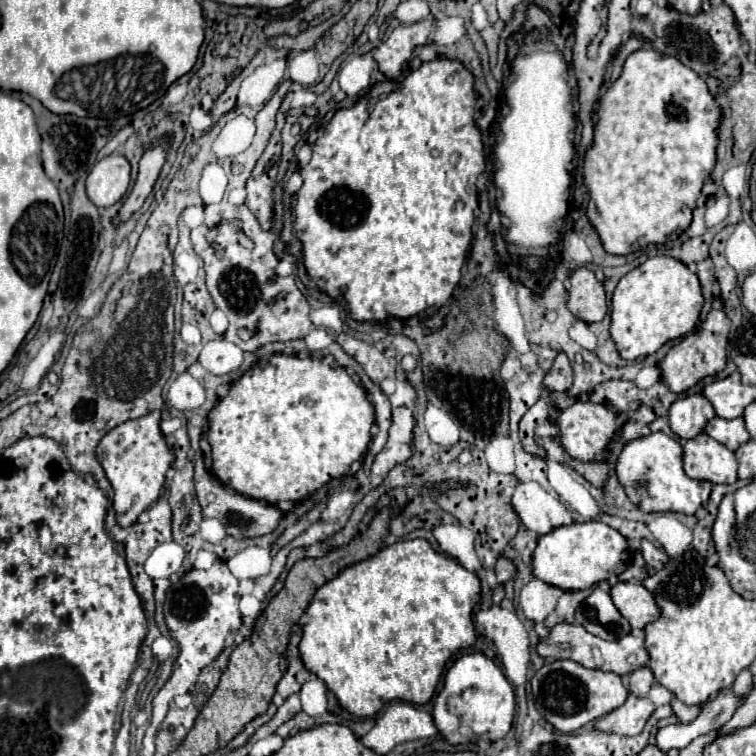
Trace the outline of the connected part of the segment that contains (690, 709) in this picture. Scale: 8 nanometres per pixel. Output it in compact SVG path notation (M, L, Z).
M671 694L671 708L673 708L673 712L675 712L675 716L681 720L681 722L691 722L697 714L699 714L699 708L697 706L687 706L687 704L683 704L683 702L679 702L673 694Z

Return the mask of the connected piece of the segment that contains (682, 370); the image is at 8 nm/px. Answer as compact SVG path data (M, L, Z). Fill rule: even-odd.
M711 310L707 318L687 336L683 336L679 342L671 346L667 356L661 362L661 374L667 382L669 390L675 394L685 392L687 388L695 386L705 376L713 376L725 368L725 348L727 348L727 336L729 336L729 318L723 310Z

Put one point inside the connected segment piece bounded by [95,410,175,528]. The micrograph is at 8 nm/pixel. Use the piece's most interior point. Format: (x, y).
(134, 455)

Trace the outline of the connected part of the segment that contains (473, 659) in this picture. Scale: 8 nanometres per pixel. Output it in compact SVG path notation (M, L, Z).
M471 652L459 656L445 674L443 688L433 702L433 720L437 730L449 744L465 744L477 740L499 740L513 724L515 692L503 670L485 654Z

